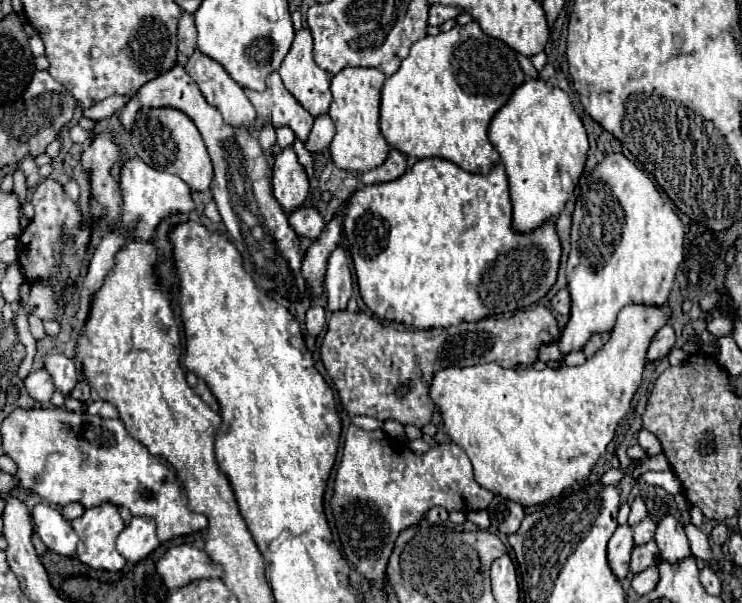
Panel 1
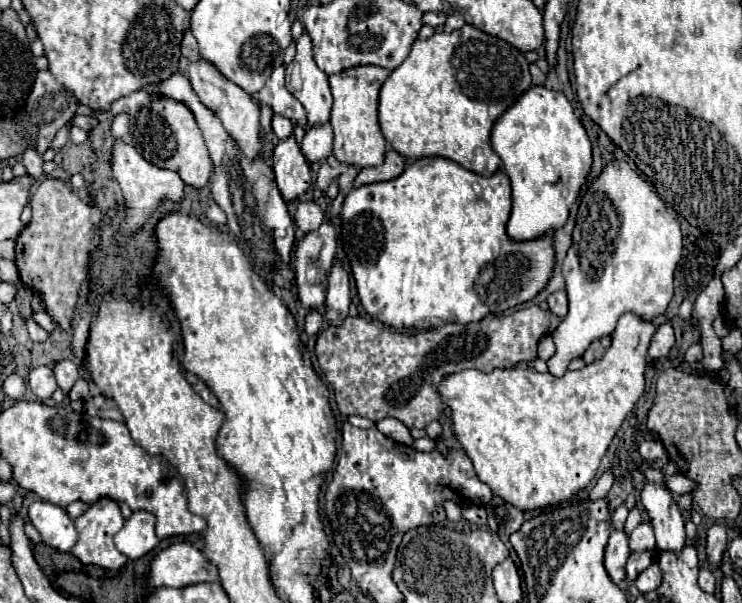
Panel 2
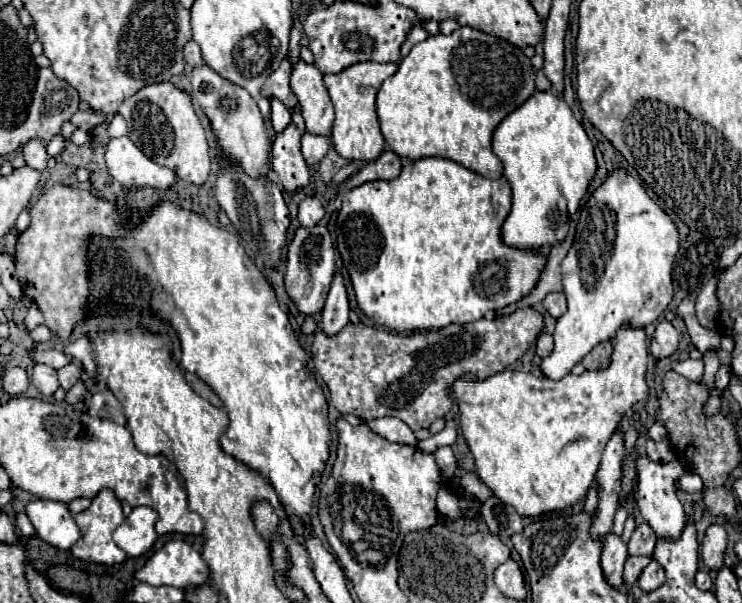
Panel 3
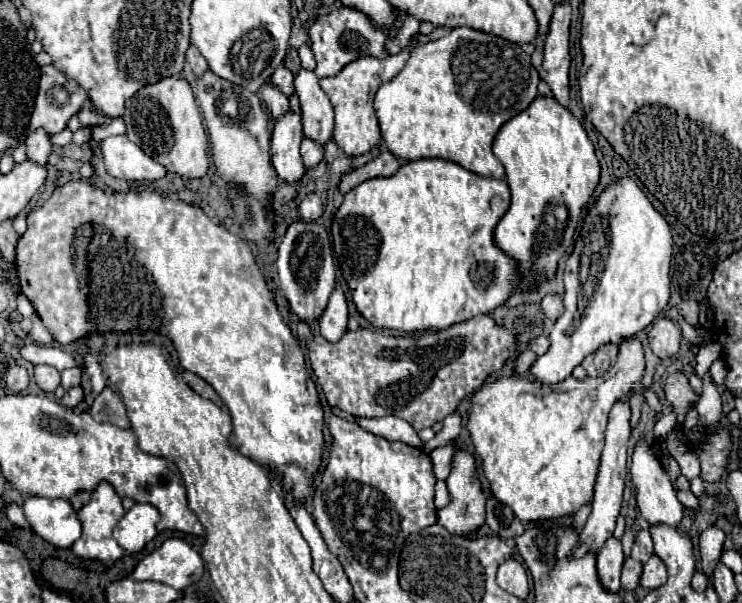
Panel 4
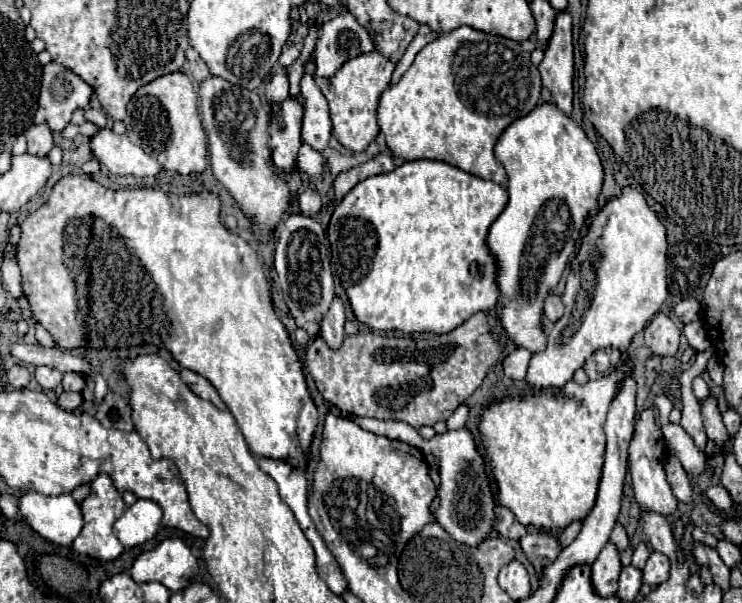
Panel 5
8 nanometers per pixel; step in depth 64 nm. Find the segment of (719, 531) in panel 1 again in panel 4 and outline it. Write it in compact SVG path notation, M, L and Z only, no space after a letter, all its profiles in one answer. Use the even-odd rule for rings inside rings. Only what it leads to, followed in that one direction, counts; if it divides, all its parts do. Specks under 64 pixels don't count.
M706 528L698 536L700 554L702 554L702 572L712 578L714 564L720 560L724 548L724 532L720 528Z

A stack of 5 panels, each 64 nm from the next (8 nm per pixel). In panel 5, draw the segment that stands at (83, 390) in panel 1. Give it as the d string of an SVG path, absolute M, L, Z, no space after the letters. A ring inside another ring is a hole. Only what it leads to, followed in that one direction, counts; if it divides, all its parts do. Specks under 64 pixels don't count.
M62 392L62 394L58 396L56 404L58 404L60 408L64 408L66 412L74 412L74 410L78 410L80 404L82 404L82 394L80 394L80 392Z

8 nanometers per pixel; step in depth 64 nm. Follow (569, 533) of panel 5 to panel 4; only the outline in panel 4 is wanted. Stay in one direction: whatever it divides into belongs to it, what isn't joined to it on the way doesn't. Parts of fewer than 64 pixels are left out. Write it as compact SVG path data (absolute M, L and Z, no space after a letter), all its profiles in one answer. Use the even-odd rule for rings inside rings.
M592 502L586 504L586 506L582 506L582 508L576 512L576 516L574 516L574 522L572 522L572 524L574 524L574 532L576 532L576 534L578 534L578 530L580 530L580 528L586 524L586 518L588 518L591 509Z

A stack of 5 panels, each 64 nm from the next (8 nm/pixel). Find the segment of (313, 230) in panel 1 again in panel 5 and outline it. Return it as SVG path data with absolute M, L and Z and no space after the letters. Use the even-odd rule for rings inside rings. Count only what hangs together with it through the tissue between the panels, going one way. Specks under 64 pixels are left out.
M304 190L302 194L300 194L300 198L298 198L298 202L300 202L300 210L302 210L302 214L306 214L306 216L314 216L314 214L318 214L318 210L320 210L320 206L322 206L322 202L320 202L320 194L316 192L316 190Z

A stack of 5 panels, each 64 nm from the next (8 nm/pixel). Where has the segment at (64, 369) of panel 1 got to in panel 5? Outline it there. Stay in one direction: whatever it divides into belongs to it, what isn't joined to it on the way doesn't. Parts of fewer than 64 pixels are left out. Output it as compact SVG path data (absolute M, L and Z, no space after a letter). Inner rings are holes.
M64 374L62 378L62 386L64 390L72 390L72 392L82 392L86 388L86 382L84 382L84 376L82 374Z

